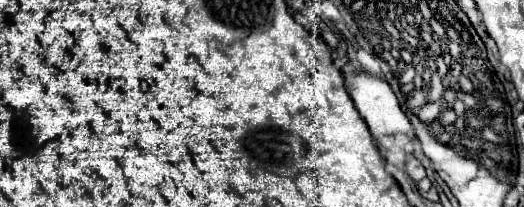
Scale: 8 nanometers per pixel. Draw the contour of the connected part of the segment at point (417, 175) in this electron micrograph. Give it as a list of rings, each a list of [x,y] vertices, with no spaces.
[[[414,156],[408,158],[408,162],[406,162],[406,172],[408,172],[408,176],[410,176],[414,182],[420,182],[420,180],[426,176],[424,166],[422,166]]]

